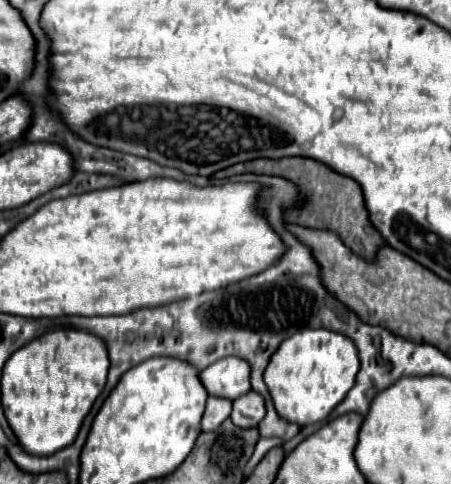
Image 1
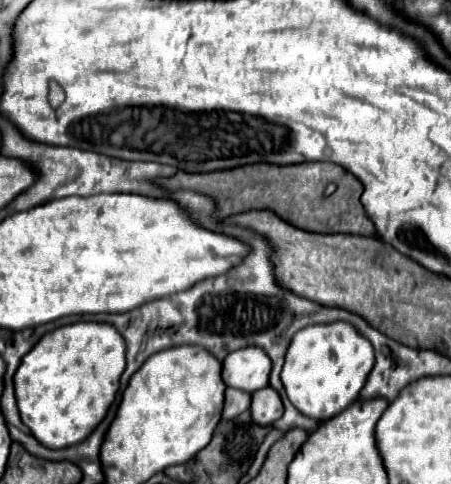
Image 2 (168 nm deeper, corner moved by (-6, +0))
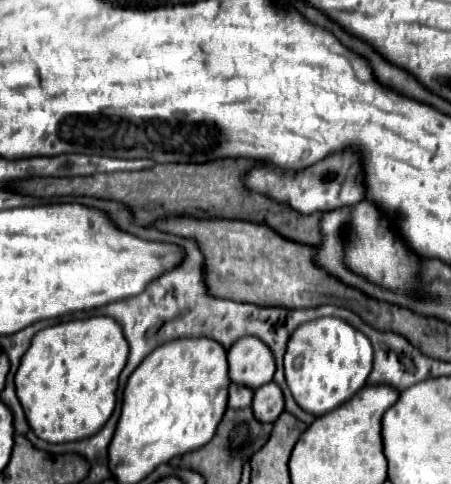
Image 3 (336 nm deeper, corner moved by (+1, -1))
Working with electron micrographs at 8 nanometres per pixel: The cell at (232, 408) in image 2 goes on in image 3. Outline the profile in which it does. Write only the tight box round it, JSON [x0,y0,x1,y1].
[228,384,254,408]

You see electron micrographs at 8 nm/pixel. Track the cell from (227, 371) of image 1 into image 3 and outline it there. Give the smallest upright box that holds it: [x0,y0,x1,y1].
[228,336,276,390]

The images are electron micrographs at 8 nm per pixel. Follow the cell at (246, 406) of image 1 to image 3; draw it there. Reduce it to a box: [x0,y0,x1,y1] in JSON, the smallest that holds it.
[252,382,284,422]

